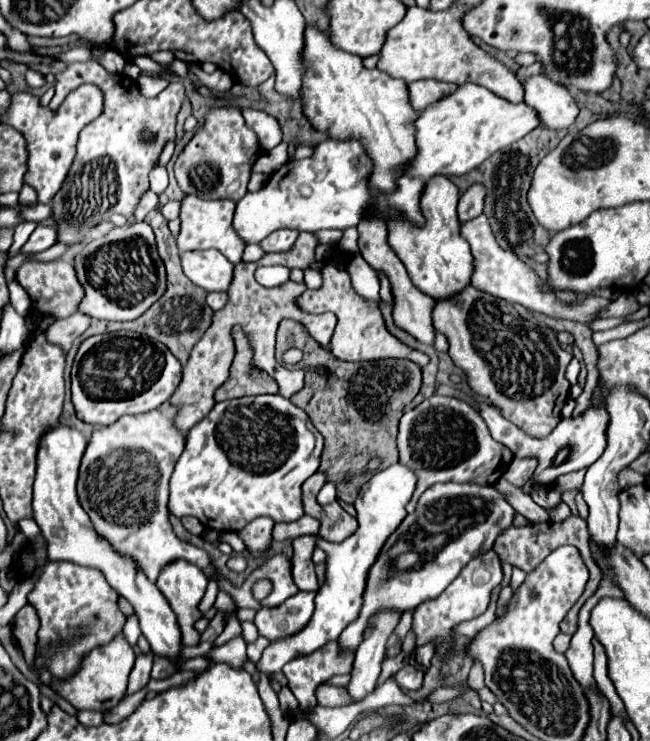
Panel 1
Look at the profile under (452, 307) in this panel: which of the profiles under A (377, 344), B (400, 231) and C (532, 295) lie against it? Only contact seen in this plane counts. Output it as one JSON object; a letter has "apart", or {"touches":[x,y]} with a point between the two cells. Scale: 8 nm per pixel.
{"A":"apart","B":{"touches":[455,293]},"C":{"touches":[493,295]}}

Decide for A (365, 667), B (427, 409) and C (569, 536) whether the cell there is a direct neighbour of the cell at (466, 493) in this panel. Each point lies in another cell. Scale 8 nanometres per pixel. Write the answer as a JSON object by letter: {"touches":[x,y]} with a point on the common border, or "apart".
{"A":{"touches":[368,624]},"B":{"touches":[449,482]},"C":{"touches":[498,534]}}

